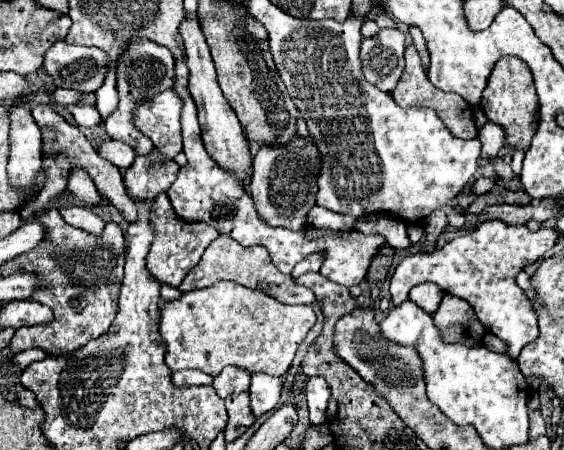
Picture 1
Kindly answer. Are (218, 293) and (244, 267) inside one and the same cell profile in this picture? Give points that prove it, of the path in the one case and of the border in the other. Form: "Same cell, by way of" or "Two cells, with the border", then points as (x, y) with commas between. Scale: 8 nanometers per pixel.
Two cells, with the border (182, 294), (208, 288), (220, 281), (231, 281), (253, 290), (262, 290), (265, 294), (272, 296), (283, 304), (311, 305)

